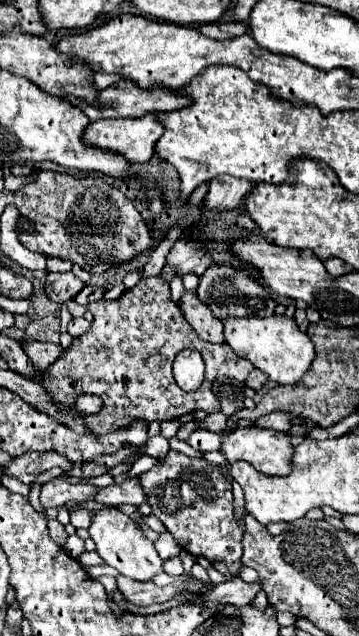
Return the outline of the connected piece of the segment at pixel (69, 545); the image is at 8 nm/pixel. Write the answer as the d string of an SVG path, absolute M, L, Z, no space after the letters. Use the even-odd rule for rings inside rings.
M71 535L69 539L67 539L67 543L65 543L65 547L63 547L73 559L77 559L83 551L85 551L85 543L83 543L83 539L79 539L77 535Z

